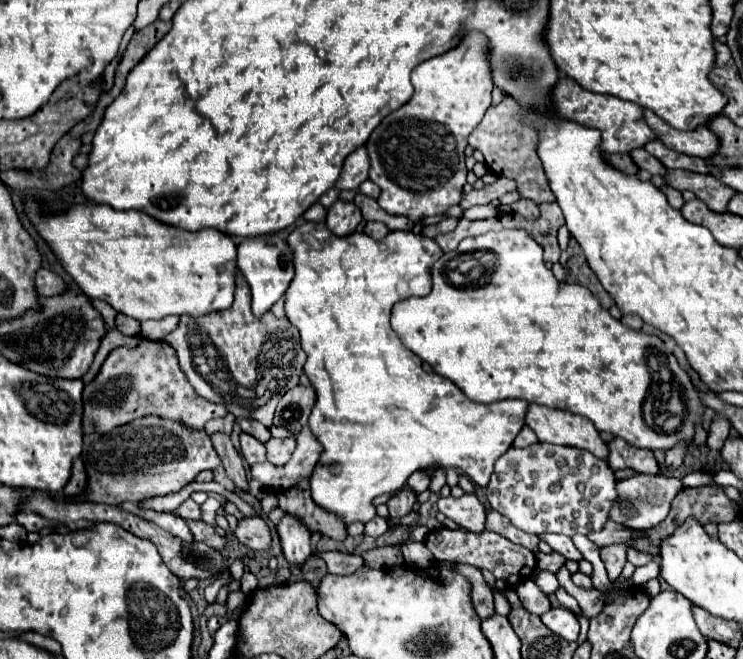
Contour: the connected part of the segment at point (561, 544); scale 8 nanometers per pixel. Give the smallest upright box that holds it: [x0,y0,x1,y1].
[540,535,582,561]

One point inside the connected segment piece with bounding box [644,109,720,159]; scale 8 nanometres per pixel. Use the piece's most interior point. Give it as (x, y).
(703, 143)

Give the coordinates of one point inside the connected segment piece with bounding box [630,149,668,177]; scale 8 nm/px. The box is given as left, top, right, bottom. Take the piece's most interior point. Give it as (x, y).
(641, 158)

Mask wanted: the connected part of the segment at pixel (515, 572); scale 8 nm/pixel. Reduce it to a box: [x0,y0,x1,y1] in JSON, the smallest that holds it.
[426,527,536,590]

